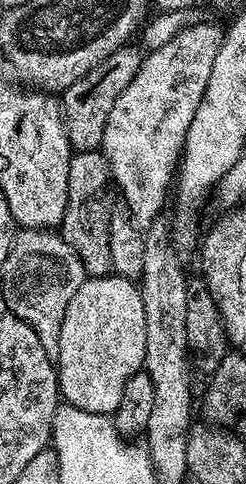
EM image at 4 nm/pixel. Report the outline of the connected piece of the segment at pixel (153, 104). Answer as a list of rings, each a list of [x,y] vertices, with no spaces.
[[[194,21],[183,27],[176,37],[172,37],[172,41],[168,41],[168,45],[149,52],[143,58],[136,77],[132,77],[124,93],[116,97],[116,105],[112,105],[112,113],[108,113],[100,150],[110,168],[113,186],[122,190],[121,202],[128,205],[135,223],[139,225],[148,225],[163,214],[166,194],[172,191],[179,169],[188,125],[192,125],[192,117],[196,117],[196,109],[204,97],[208,77],[212,75],[212,61],[216,61],[216,53],[220,53],[223,34],[223,28],[214,23]]]

